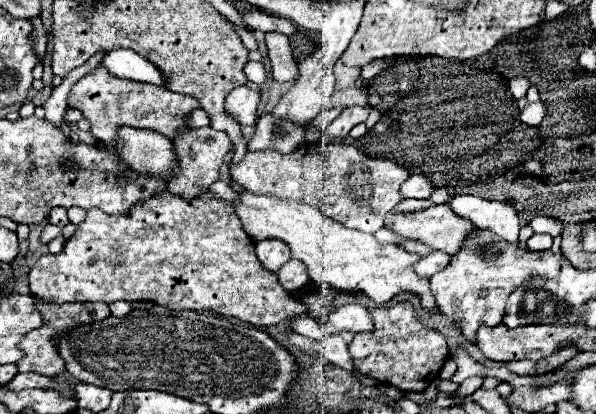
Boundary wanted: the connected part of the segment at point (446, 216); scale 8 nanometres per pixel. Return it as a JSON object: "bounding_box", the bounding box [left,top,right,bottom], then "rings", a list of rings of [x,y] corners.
{"bounding_box":[385,204,477,254],"rings":[[[447,204],[443,206],[433,206],[425,212],[415,212],[415,214],[393,214],[389,212],[385,222],[403,238],[409,238],[409,240],[419,240],[435,250],[443,250],[443,252],[449,252],[449,254],[457,254],[465,240],[477,230],[477,226],[471,222],[471,220],[465,220],[461,216],[457,216],[453,210],[449,210]]]}

